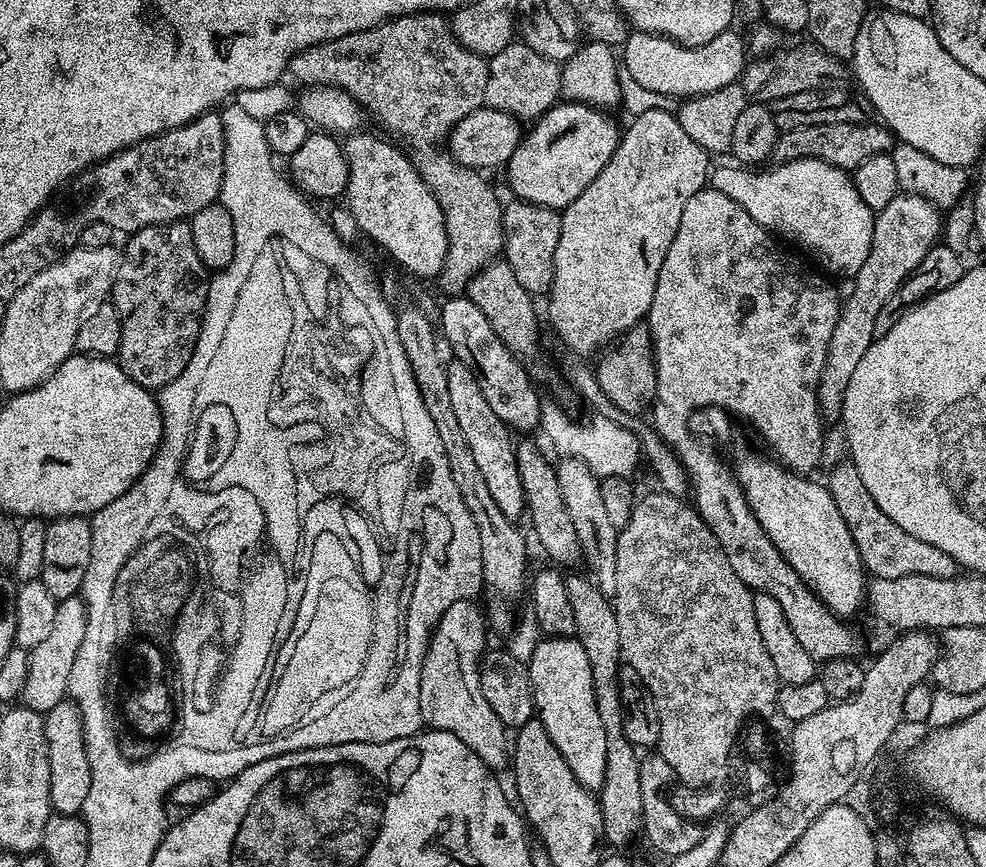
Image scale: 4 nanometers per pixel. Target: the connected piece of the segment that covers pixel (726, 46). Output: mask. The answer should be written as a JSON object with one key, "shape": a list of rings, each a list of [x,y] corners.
{"shape":[[[736,30],[718,34],[718,38],[710,38],[710,42],[697,48],[687,48],[684,44],[679,44],[677,40],[672,40],[668,36],[656,39],[632,38],[627,42],[629,44],[628,49],[624,52],[624,62],[622,58],[623,71],[628,72],[643,89],[669,98],[701,96],[710,94],[710,90],[722,90],[722,86],[730,86],[739,81],[746,63],[746,40],[743,35],[739,36]]]}

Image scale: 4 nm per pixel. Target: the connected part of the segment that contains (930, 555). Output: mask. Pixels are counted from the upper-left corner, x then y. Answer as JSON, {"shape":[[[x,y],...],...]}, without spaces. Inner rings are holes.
{"shape":[[[852,463],[838,465],[826,479],[826,487],[834,498],[834,506],[838,506],[838,514],[842,514],[850,530],[850,538],[854,538],[854,546],[858,546],[858,554],[865,569],[873,577],[906,578],[910,574],[926,574],[930,578],[957,577],[958,565],[954,558],[950,558],[950,554],[938,550],[938,546],[930,546],[930,542],[922,542],[906,534],[906,530],[902,530],[896,522],[890,522],[890,518],[878,510],[878,502],[874,502],[870,490],[866,490]]]}

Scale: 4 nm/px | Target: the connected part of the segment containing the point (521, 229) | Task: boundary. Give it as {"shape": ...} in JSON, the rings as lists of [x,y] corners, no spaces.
{"shape":[[[512,204],[505,211],[504,254],[506,267],[514,274],[518,286],[533,298],[547,297],[552,281],[552,255],[558,242],[557,213],[534,206]]]}

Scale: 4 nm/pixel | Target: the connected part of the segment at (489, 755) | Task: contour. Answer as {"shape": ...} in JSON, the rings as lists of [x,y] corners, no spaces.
{"shape":[[[475,603],[454,606],[454,610],[450,610],[440,624],[440,629],[435,634],[435,643],[432,644],[426,658],[420,683],[420,701],[425,721],[431,727],[441,728],[462,738],[462,742],[466,742],[466,746],[470,746],[470,750],[474,750],[474,754],[478,754],[478,758],[482,758],[482,762],[486,762],[486,766],[493,774],[504,778],[507,777],[508,771],[513,771],[516,768],[520,733],[505,722],[502,714],[498,714],[498,710],[494,710],[494,704],[490,702],[486,694],[483,666],[489,654],[488,635],[484,629],[479,607]]]}

